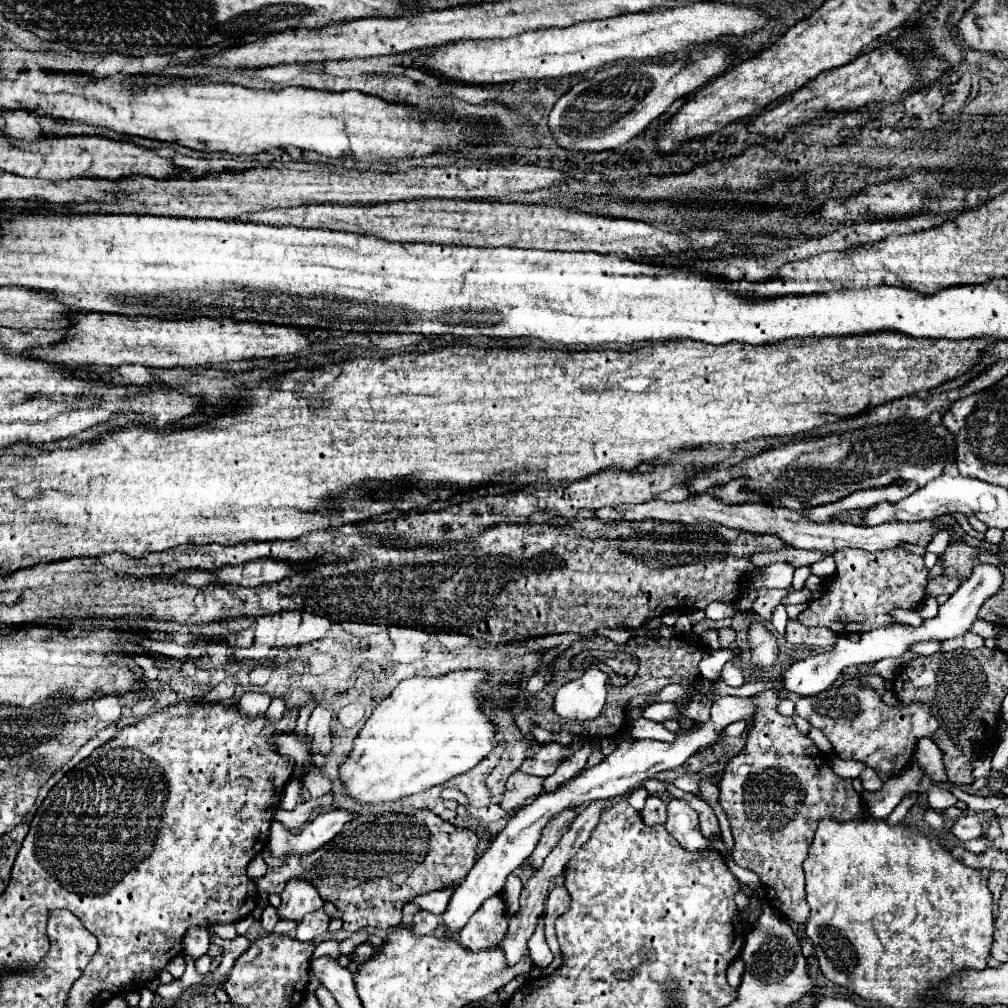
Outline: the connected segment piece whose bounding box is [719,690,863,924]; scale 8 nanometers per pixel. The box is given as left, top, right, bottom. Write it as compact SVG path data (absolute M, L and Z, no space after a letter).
M765 690L765 692L761 692L761 694L755 694L755 702L757 702L759 710L755 712L753 726L751 726L751 730L749 730L749 742L747 742L747 746L745 746L745 748L751 748L751 762L749 762L749 764L739 764L739 766L733 766L731 762L727 764L727 768L725 768L723 776L721 776L721 782L719 782L719 804L723 806L727 818L729 818L729 822L731 822L731 830L733 830L733 838L735 838L733 860L735 860L739 866L757 872L757 874L759 874L759 880L761 880L761 884L763 884L763 888L765 888L765 894L767 894L769 904L771 904L777 912L781 912L789 922L797 922L797 924L801 924L801 922L805 922L805 920L809 918L809 906L807 906L807 900L805 900L803 860L807 858L807 850L809 850L809 846L811 846L811 842L813 842L813 834L815 834L815 830L817 830L819 820L825 818L825 816L833 816L833 818L837 818L837 820L853 820L853 818L861 818L861 816L863 816L863 800L861 800L861 796L855 792L851 780L843 780L843 778L839 778L839 776L831 770L827 758L825 758L823 754L819 754L819 748L817 748L807 736L803 736L803 734L797 730L795 720L779 714L779 710L777 710L777 694L775 694L775 690Z

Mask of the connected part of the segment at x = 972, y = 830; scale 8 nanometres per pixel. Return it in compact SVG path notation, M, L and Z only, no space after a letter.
M961 816L953 826L953 834L961 842L967 842L967 840L975 840L975 838L985 836L985 830L983 830L983 824L977 816Z

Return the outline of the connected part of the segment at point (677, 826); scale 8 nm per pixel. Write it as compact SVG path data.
M685 800L667 802L667 830L675 836L675 840L691 852L699 852L709 846L707 838L703 838L699 830L697 812Z

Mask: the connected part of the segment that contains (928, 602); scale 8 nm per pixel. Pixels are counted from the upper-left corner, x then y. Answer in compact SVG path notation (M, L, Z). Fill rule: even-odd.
M930 596L924 601L923 605L921 605L917 610L919 615L923 619L930 619L937 616L938 608L939 607L938 607L936 597Z

